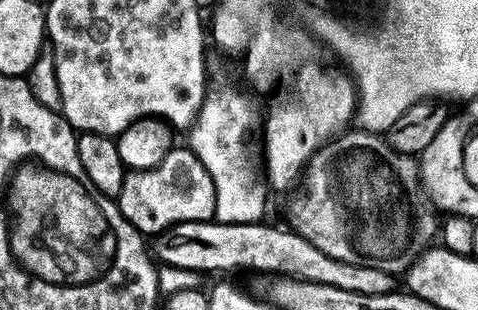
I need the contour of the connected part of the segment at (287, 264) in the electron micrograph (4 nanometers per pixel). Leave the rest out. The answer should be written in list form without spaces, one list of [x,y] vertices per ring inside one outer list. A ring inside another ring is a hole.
[[[185,221],[154,236],[150,240],[149,251],[163,267],[176,267],[182,271],[204,273],[249,267],[253,271],[269,271],[275,277],[305,279],[321,285],[333,285],[337,289],[349,289],[349,293],[389,293],[396,290],[396,276],[390,275],[385,269],[373,269],[373,265],[349,265],[349,261],[330,259],[295,231],[283,227],[270,227],[267,221]]]

